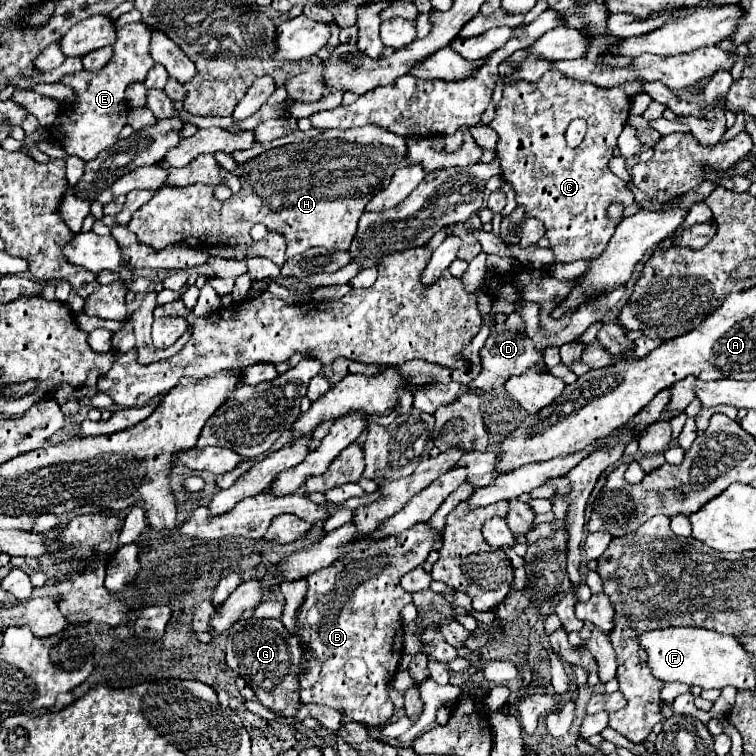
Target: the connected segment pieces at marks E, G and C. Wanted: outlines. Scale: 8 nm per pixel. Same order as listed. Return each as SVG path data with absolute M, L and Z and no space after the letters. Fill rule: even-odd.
M143 22L125 24L123 28L117 30L117 42L113 44L113 58L107 62L105 68L101 68L99 72L85 72L83 70L79 74L69 74L69 76L61 78L61 84L69 86L75 92L77 104L63 106L59 110L57 120L49 128L49 134L61 144L61 148L65 150L67 156L77 156L81 160L93 160L93 158L97 158L99 152L107 150L109 146L113 146L119 140L119 132L123 130L123 126L127 126L127 112L129 112L129 104L125 100L125 88L133 82L145 82L147 72L155 66L155 62L149 54L149 44L151 44L149 26L145 26Z
M241 618L237 620L227 634L227 650L225 662L231 670L235 670L255 692L257 700L277 712L279 716L311 716L319 720L329 730L339 730L343 724L343 714L317 704L303 704L297 694L297 662L301 662L301 640L293 636L279 620L257 620L257 618Z
M549 70L537 82L517 82L507 84L503 90L503 100L495 110L495 118L489 126L497 132L497 158L501 162L501 176L511 184L517 206L525 208L527 218L537 218L547 226L547 238L551 240L551 250L555 254L555 262L575 262L597 258L601 250L605 250L609 238L615 232L615 222L609 220L607 208L613 202L621 202L623 206L633 204L633 192L625 186L625 182L609 170L609 160L613 158L613 150L617 148L617 138L627 122L627 114L631 108L631 96L625 94L623 88L617 90L601 90L589 82L565 78L559 70ZM585 118L589 124L587 136L583 144L577 148L565 146L565 130L571 120Z

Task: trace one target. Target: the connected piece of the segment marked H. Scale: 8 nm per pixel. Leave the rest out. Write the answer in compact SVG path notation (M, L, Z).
M379 126L349 128L349 130L327 130L323 136L285 144L263 152L261 156L245 162L239 170L239 180L243 184L241 192L225 202L213 198L211 186L167 186L153 194L153 198L137 210L129 222L129 230L137 236L137 242L149 244L155 250L167 244L187 244L187 246L239 246L251 242L249 230L255 224L265 224L269 232L277 232L287 242L287 258L295 258L313 246L349 250L353 236L357 232L357 222L363 214L365 202L373 198L383 188L383 182L405 166L405 138L389 134Z

